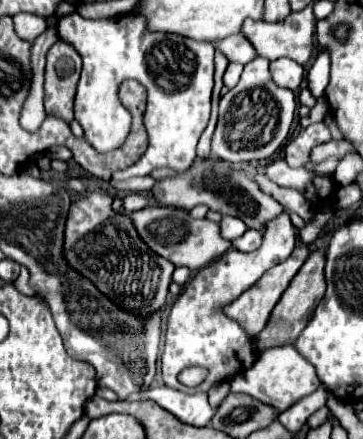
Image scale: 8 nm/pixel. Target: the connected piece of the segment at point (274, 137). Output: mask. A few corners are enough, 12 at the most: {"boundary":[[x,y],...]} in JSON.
{"boundary":[[270,60],[244,66],[220,100],[212,154],[272,158],[288,140],[294,92]]}

